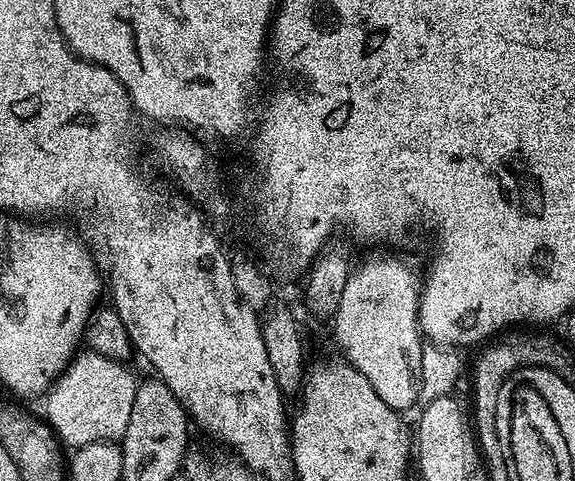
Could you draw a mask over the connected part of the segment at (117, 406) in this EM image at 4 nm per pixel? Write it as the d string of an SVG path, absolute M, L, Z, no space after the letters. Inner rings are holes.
M86 351L75 356L62 372L61 378L55 380L47 394L44 413L47 422L65 446L73 449L93 441L113 442L126 432L138 384L137 377L126 366L119 360Z

